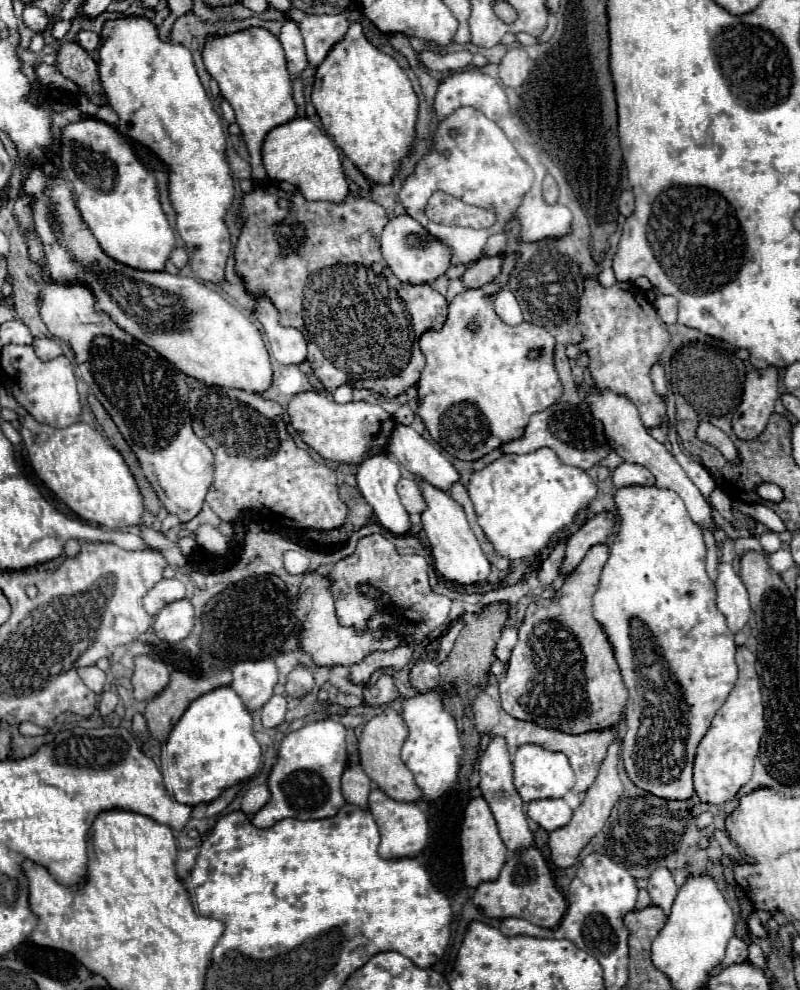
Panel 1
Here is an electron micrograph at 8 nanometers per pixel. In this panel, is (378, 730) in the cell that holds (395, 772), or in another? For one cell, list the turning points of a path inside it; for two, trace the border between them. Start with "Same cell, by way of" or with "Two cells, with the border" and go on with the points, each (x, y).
Same cell, by way of (381, 752)

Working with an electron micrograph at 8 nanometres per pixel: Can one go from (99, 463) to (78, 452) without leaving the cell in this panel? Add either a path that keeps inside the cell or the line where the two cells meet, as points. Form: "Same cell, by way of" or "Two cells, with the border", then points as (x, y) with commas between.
Same cell, by way of (92, 460)

